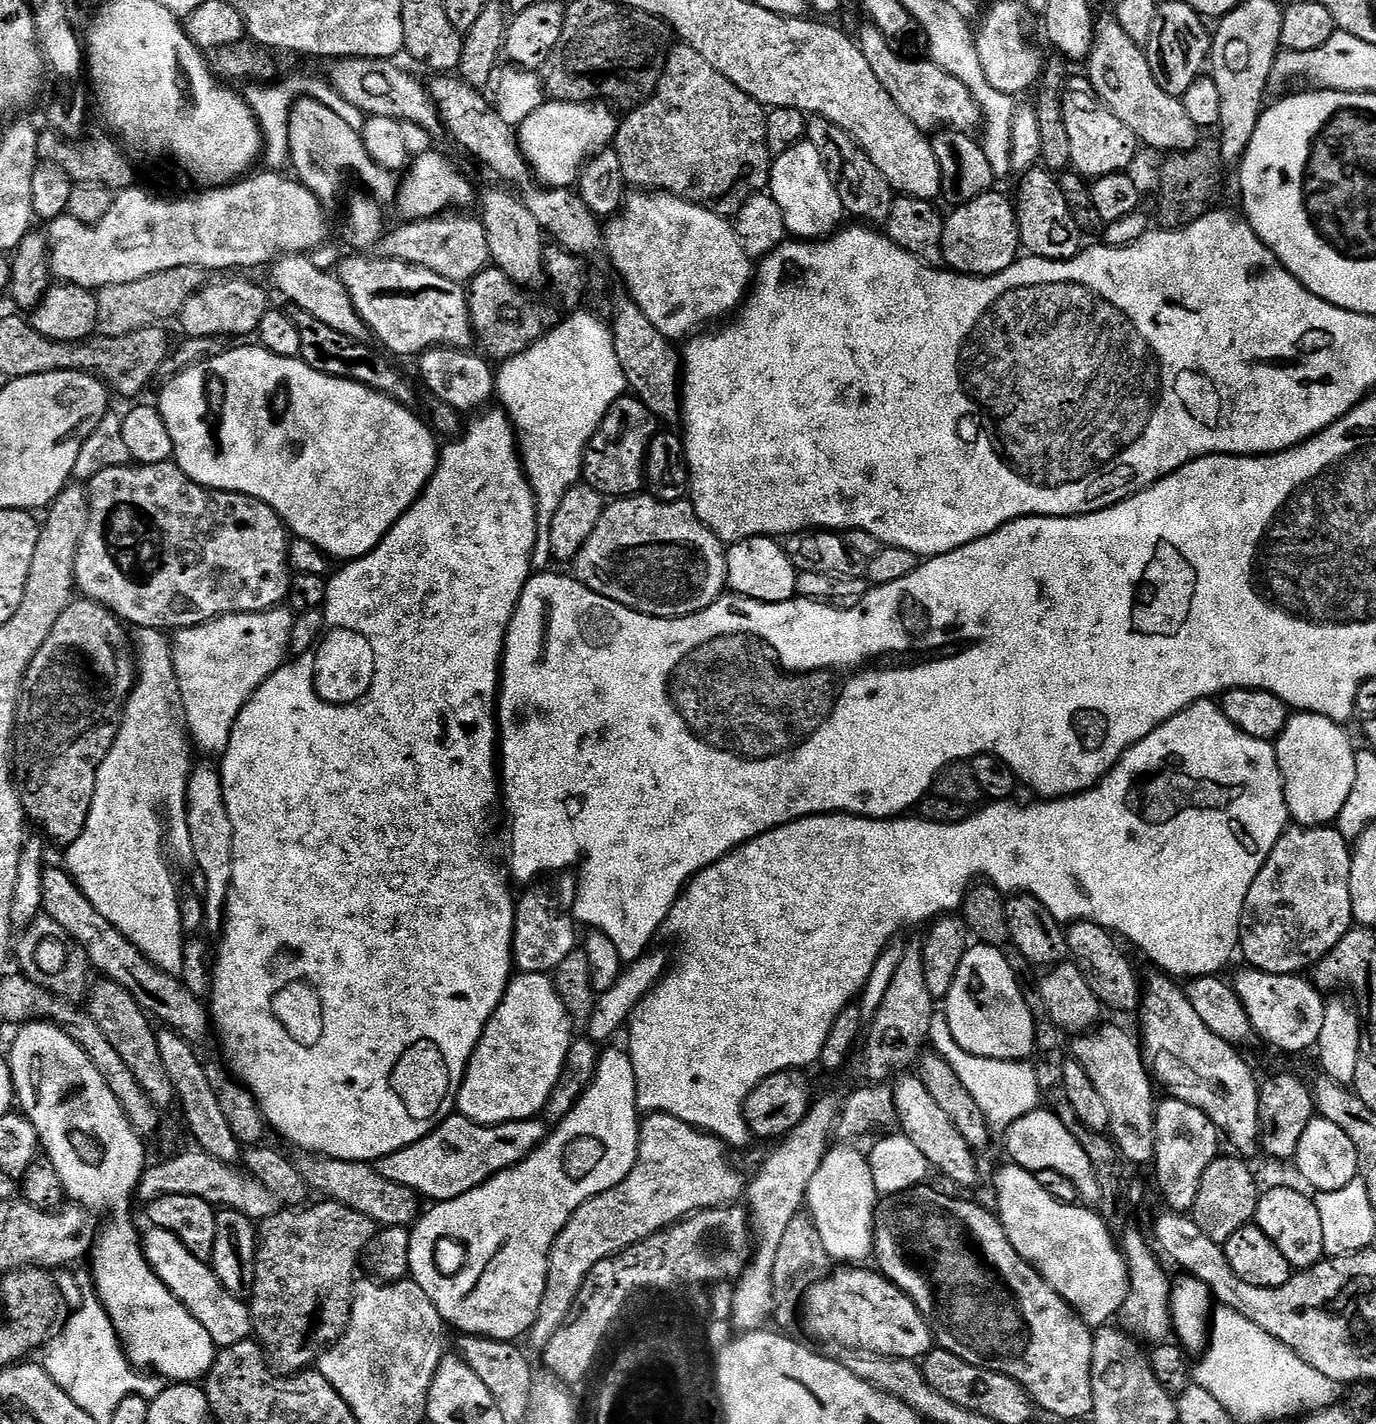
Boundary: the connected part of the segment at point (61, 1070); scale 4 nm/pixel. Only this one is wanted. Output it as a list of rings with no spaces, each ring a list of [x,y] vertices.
[[[29,1022],[17,1032],[20,1033],[14,1036],[14,1043],[18,1045],[22,1079],[24,1078],[18,1084],[19,1091],[20,1088],[24,1091],[24,1097],[21,1100],[19,1097],[18,1100],[19,1111],[37,1131],[39,1147],[43,1155],[48,1156],[54,1164],[67,1199],[89,1210],[112,1212],[108,1225],[105,1223],[95,1237],[94,1247],[90,1252],[90,1271],[95,1291],[99,1293],[116,1328],[128,1359],[137,1369],[153,1368],[151,1371],[157,1377],[163,1377],[168,1382],[196,1382],[199,1381],[199,1376],[207,1377],[216,1363],[218,1347],[206,1332],[205,1326],[192,1317],[187,1307],[181,1304],[148,1264],[141,1248],[141,1233],[136,1233],[132,1216],[128,1213],[128,1199],[133,1199],[146,1169],[145,1141],[128,1120],[118,1098],[95,1068],[94,1062],[83,1052],[82,1046],[68,1036],[63,1027],[51,1022]]]

